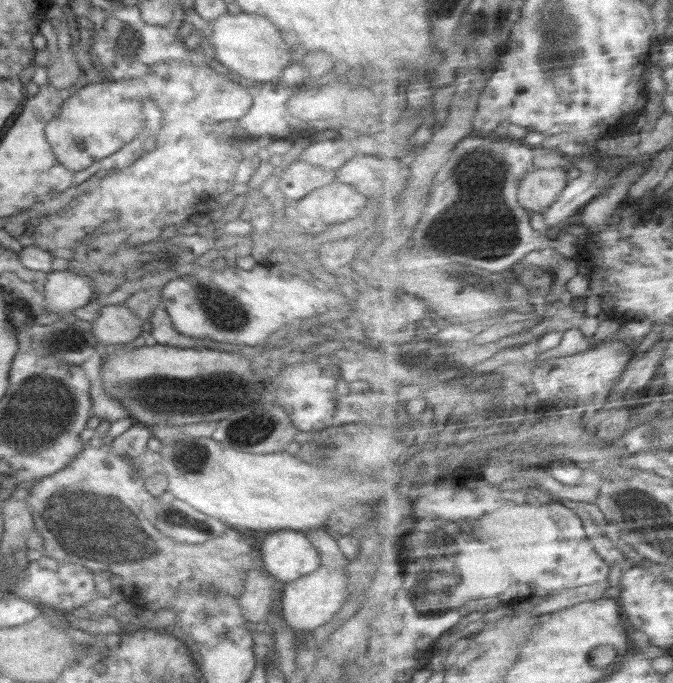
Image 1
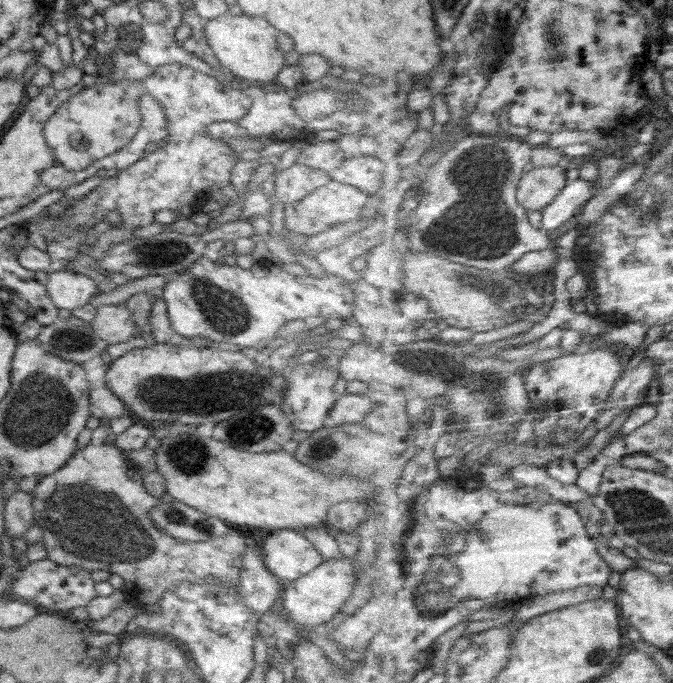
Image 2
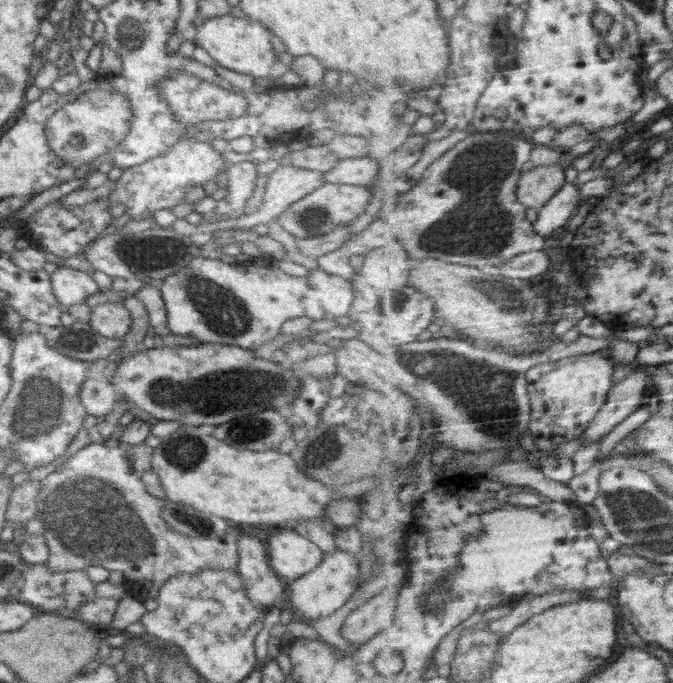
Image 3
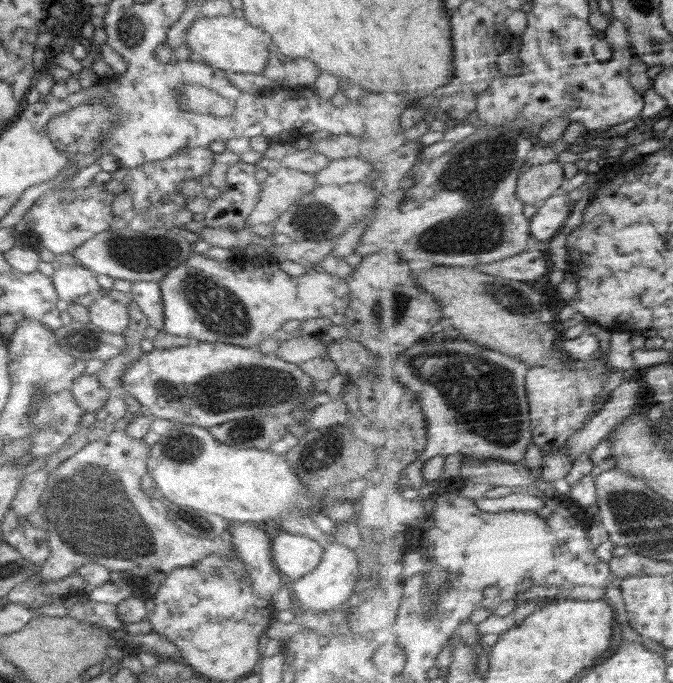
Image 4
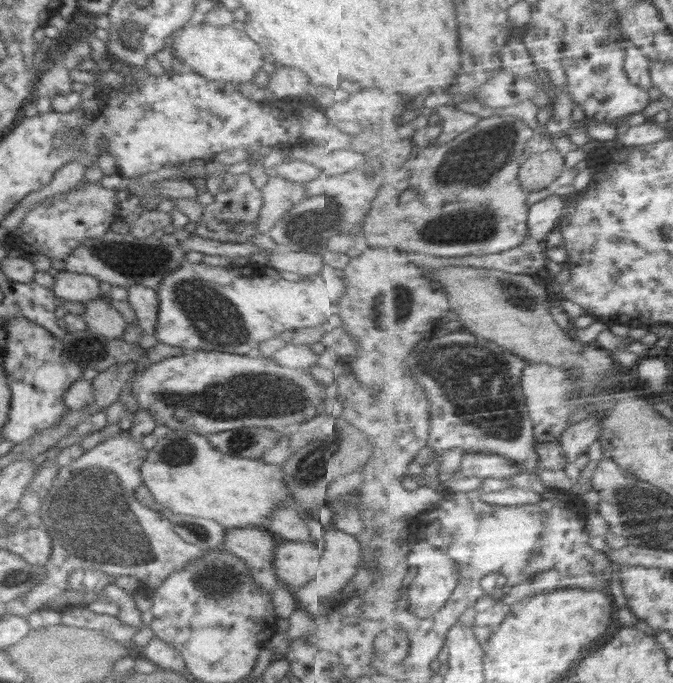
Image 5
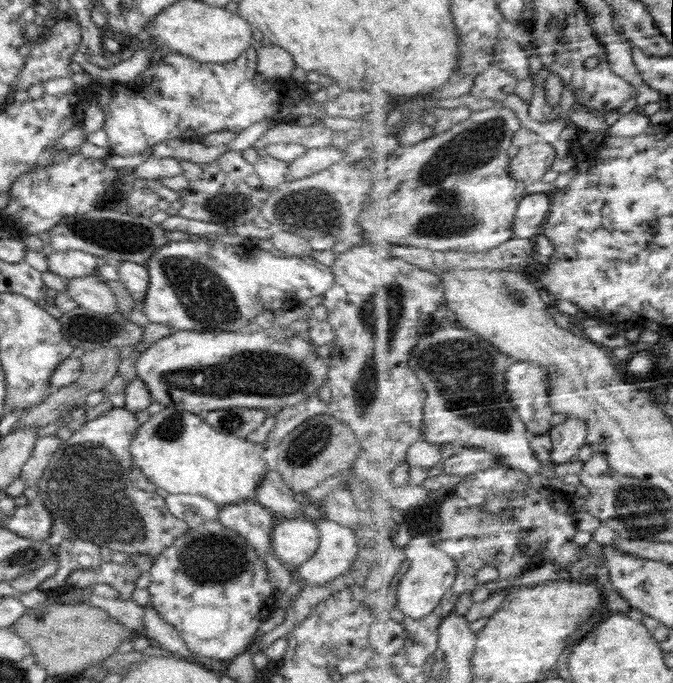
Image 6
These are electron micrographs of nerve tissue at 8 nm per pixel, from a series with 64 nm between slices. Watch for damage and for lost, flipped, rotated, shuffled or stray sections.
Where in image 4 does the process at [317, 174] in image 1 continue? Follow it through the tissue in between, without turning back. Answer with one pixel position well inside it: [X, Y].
[284, 186]

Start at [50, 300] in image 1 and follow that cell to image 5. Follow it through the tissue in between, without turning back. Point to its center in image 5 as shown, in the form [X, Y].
[83, 288]

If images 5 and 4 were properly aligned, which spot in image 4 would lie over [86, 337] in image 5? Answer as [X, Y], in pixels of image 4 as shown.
[87, 328]

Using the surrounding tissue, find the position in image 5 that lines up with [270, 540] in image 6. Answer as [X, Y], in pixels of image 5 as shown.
[275, 562]

